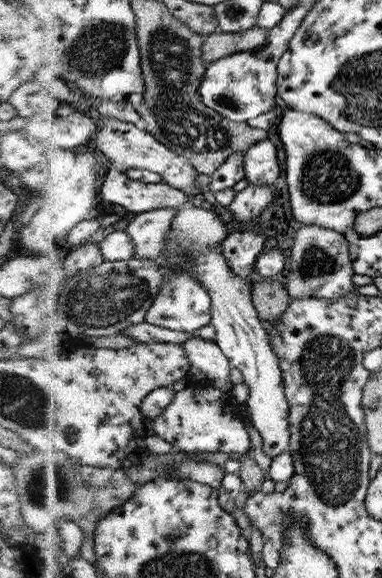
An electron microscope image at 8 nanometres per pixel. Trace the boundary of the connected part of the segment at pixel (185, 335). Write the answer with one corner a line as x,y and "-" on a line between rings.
143,322
141,325
131,326
122,332
124,336
136,338
140,343
169,342
185,344
192,337
202,337
198,332
180,332
163,326

